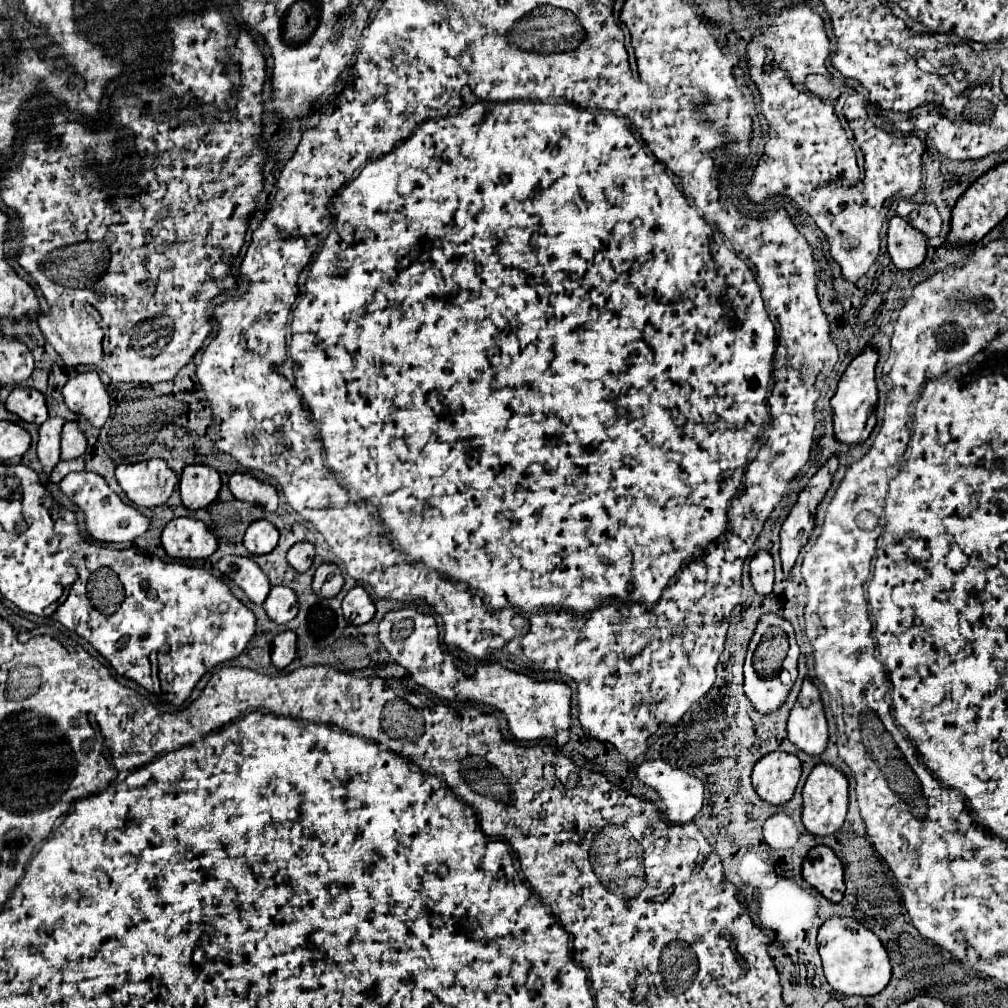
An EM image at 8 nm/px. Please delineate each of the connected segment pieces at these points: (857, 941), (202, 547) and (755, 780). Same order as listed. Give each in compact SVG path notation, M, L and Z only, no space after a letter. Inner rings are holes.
M832 917L818 931L818 947L828 983L842 995L876 995L892 979L892 965L882 941L854 917Z
M178 517L164 527L162 545L176 559L208 559L218 549L218 539L204 521Z
M772 751L756 763L752 771L752 785L764 801L782 805L792 799L800 771L802 763L796 755L786 751Z

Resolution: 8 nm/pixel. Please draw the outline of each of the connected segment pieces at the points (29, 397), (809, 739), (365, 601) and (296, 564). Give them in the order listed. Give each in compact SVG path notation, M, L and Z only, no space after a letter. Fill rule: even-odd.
M32 387L14 389L6 399L6 409L10 413L16 413L26 423L42 425L48 419L44 395L38 389L32 389Z
M810 677L804 679L800 695L788 715L788 739L808 755L820 755L828 743L828 723L820 691Z
M354 587L348 591L348 595L344 597L342 601L342 611L344 611L344 617L352 623L352 625L362 625L362 623L368 623L374 613L376 613L376 607L374 607L374 601L370 597L370 593L364 589L364 587Z
M300 541L288 551L288 563L300 573L308 571L312 561L314 561L314 545L310 541Z

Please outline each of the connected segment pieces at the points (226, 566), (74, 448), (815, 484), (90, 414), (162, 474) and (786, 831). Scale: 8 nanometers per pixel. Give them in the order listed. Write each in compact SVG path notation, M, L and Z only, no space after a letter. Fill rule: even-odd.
M226 555L218 561L218 569L222 575L230 577L256 605L262 605L270 593L268 575L250 559L238 555Z
M68 421L62 429L62 459L80 457L86 451L86 437L76 421Z
M832 455L816 471L816 475L808 481L808 485L800 491L798 501L794 503L788 519L782 525L782 531L780 531L780 539L782 539L780 559L782 559L782 567L784 567L786 575L790 575L792 565L794 565L800 549L806 545L806 539L808 539L810 531L814 529L816 507L822 501L822 497L826 495L826 491L830 489L830 483L832 483L832 477L834 477L836 469L838 469L838 457Z
M96 371L78 373L64 387L64 401L74 411L84 415L94 427L102 427L110 417L110 395Z
M158 457L140 463L118 465L116 479L126 497L138 507L158 507L166 503L180 481L166 461Z
M776 813L764 823L764 839L772 849L794 849L798 837L800 833L786 813Z

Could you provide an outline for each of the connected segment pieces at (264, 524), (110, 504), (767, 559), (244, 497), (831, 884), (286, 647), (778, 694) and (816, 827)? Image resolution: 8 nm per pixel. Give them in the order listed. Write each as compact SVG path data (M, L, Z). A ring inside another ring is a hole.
M260 519L250 523L250 527L246 529L244 547L254 555L264 555L278 545L278 537L280 537L278 529L270 521Z
M80 471L80 473L70 473L66 479L60 481L60 489L64 495L68 495L86 515L86 527L88 533L104 543L128 543L138 539L140 535L146 533L150 521L146 515L142 515L138 509L134 509L132 505L126 505L104 481L104 477L100 477L98 473L88 473L88 471Z
M760 549L752 561L750 561L750 579L752 585L758 593L766 595L772 593L772 583L774 583L774 563L772 555L766 549Z
M234 473L230 477L230 491L236 499L246 503L262 505L266 511L276 511L278 507L278 491L270 483L262 483L248 473Z
M826 845L814 847L804 861L804 879L818 889L828 901L838 903L844 897L844 867L834 851Z
M284 631L276 635L272 641L272 663L278 669L284 669L286 665L292 663L294 657L296 657L296 633Z
M790 633L790 653L786 655L786 661L782 661L778 679L770 679L764 683L744 683L744 691L758 713L780 709L798 675L798 655L800 649L796 645L796 635Z
M828 763L816 765L804 785L804 811L802 811L804 827L810 833L820 835L820 837L834 835L840 829L840 825L844 823L846 811L848 811L848 779L846 779L846 775Z

